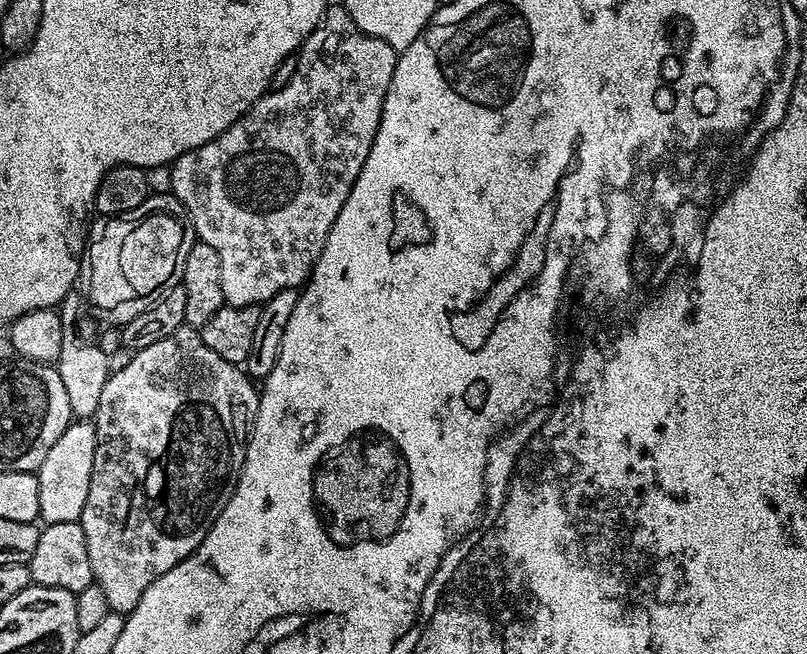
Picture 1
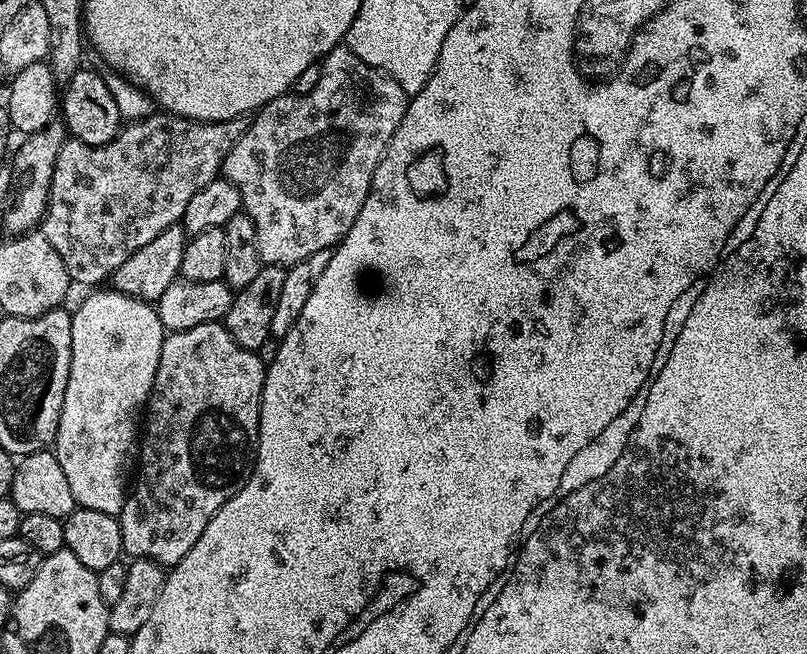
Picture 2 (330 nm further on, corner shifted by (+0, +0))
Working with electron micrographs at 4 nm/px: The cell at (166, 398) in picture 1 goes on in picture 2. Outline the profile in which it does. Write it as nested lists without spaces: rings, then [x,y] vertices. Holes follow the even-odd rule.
[[[223,323],[203,324],[194,326],[194,330],[182,330],[181,332],[169,332],[162,342],[162,354],[158,358],[158,370],[154,374],[152,383],[152,393],[148,395],[146,411],[148,417],[142,420],[142,432],[144,428],[144,437],[140,440],[140,464],[138,471],[134,476],[134,483],[130,491],[124,497],[124,505],[118,517],[120,529],[122,530],[122,546],[124,552],[129,557],[137,560],[153,560],[155,564],[161,566],[171,566],[177,564],[186,554],[190,554],[190,546],[202,538],[202,530],[206,530],[206,522],[218,514],[218,510],[250,478],[252,468],[256,464],[256,443],[260,440],[260,403],[262,402],[262,390],[264,389],[264,374],[266,371],[265,361],[255,352],[246,350],[230,338],[230,334],[224,329]]]

